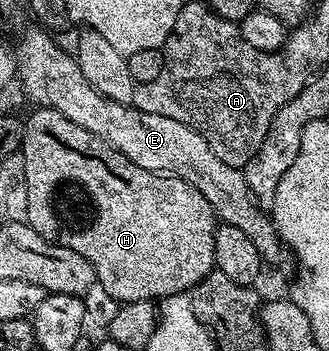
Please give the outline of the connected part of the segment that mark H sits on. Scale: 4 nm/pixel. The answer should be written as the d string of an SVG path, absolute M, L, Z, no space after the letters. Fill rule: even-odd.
M36 108L33 111L29 118L23 119L24 145L22 153L26 160L27 223L34 228L34 232L38 232L38 236L59 246L70 248L74 252L78 252L78 256L86 256L86 260L90 260L96 273L99 289L104 289L116 301L116 304L152 302L153 300L163 300L172 294L182 294L191 291L193 286L197 286L207 274L212 273L216 264L214 236L218 219L215 212L212 211L210 200L206 200L206 196L202 196L202 192L198 192L198 188L194 188L194 184L186 184L186 180L171 178L169 174L155 174L146 168L138 168L138 164L126 160L126 156L122 156L122 152L118 152L110 144L106 144L101 138L94 136L94 132L86 132L86 128L74 124L74 120L62 116L62 112L43 108Z

